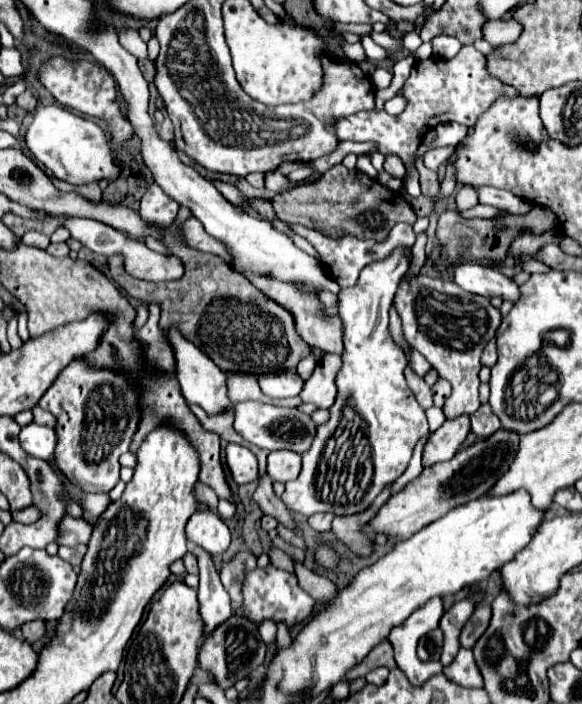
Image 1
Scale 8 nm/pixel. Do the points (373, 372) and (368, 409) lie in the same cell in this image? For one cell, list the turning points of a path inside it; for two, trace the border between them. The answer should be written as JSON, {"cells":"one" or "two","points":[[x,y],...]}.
{"cells":"one","points":[[360,392]]}

